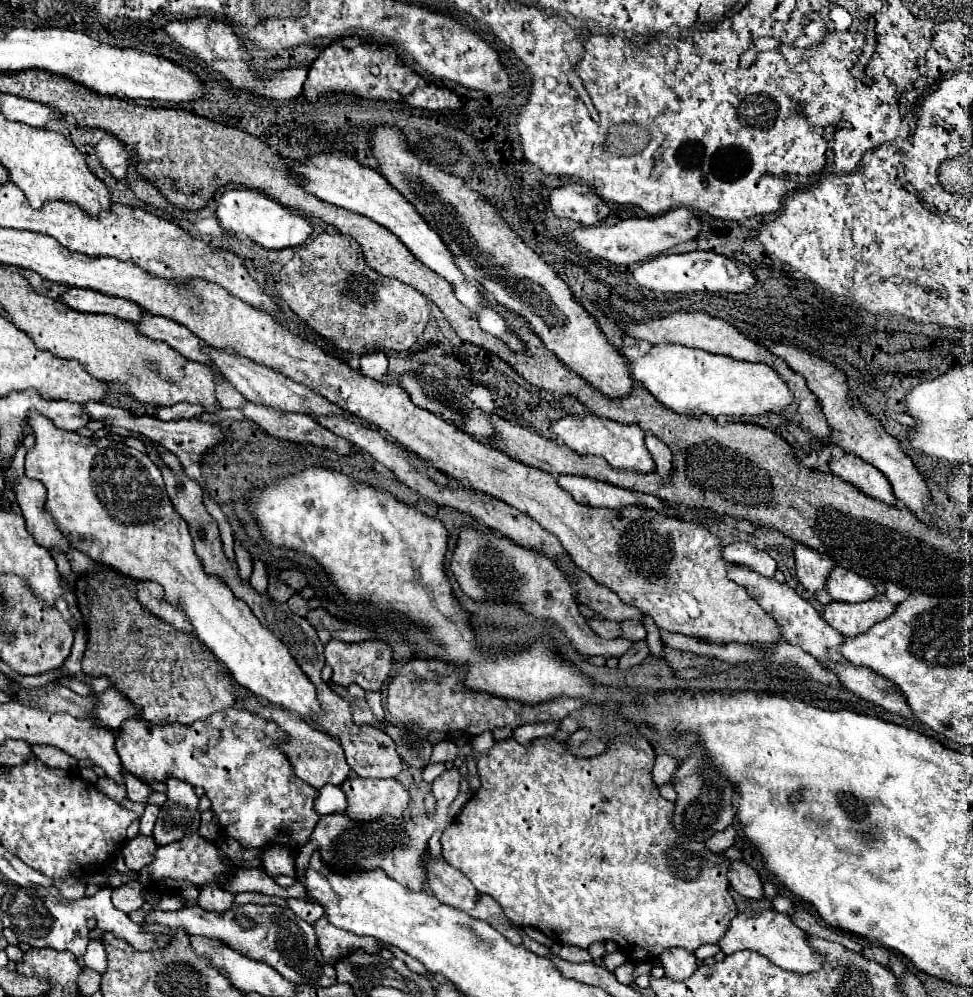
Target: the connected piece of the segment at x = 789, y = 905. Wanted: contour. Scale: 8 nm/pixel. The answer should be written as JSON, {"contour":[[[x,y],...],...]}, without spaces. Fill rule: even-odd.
{"contour":[[[778,894],[778,896],[772,900],[772,906],[774,906],[774,910],[776,910],[776,912],[786,914],[786,916],[792,916],[792,914],[796,912],[794,902],[792,902],[788,896],[784,896],[784,894]]]}

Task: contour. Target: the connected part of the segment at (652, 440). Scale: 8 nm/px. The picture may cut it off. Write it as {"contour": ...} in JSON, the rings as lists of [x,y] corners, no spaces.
{"contour":[[[646,436],[646,448],[652,454],[654,462],[656,462],[656,474],[658,476],[668,476],[672,470],[672,452],[670,448],[656,436]]]}

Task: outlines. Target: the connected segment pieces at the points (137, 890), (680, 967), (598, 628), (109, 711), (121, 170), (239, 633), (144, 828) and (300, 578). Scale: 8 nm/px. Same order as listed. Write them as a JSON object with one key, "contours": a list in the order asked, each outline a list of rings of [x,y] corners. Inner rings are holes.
{"contours":[[[[130,880],[120,888],[112,890],[112,904],[130,914],[134,910],[138,910],[144,904],[144,886],[138,880]]],[[[680,948],[662,952],[660,962],[666,970],[666,978],[670,978],[670,980],[686,980],[698,968],[696,956],[692,952],[684,952]]],[[[590,620],[590,628],[602,638],[618,638],[622,634],[622,624],[612,620]]],[[[106,690],[102,694],[96,694],[96,716],[100,722],[112,730],[116,730],[124,720],[136,718],[132,704],[126,702],[124,696],[120,696],[116,690]]],[[[104,136],[96,146],[96,156],[102,164],[104,170],[108,170],[116,180],[122,180],[126,176],[126,166],[128,166],[128,148],[116,140],[114,136]]],[[[36,410],[30,412],[30,420],[36,444],[34,450],[26,454],[26,476],[40,480],[46,486],[46,510],[58,522],[72,548],[90,556],[94,562],[114,568],[124,576],[158,582],[164,588],[164,600],[184,610],[190,624],[194,626],[196,638],[232,672],[232,678],[254,696],[284,706],[290,712],[300,714],[302,718],[306,718],[310,712],[318,712],[320,704],[316,700],[316,688],[296,664],[284,642],[260,624],[248,604],[238,600],[232,590],[220,580],[220,576],[204,572],[200,558],[192,548],[188,524],[172,508],[172,502],[164,490],[160,468],[144,452],[128,448],[118,440],[84,438],[78,432],[64,432],[60,428],[54,428],[54,424],[50,424],[48,418],[44,418]]],[[[148,804],[148,806],[146,806],[146,812],[144,812],[142,818],[140,818],[140,834],[152,836],[154,822],[156,822],[156,818],[158,818],[158,812],[160,812],[160,808],[154,806],[154,804]]],[[[282,570],[282,572],[278,574],[278,580],[284,582],[286,586],[294,588],[294,590],[302,590],[302,588],[306,586],[306,578],[304,578],[304,574],[298,572],[298,570]]]]}

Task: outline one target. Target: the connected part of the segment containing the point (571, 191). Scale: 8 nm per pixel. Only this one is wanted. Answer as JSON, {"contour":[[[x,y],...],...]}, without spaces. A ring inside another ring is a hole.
{"contour":[[[564,184],[550,194],[550,208],[558,218],[574,220],[582,226],[602,222],[610,208],[584,184]]]}

